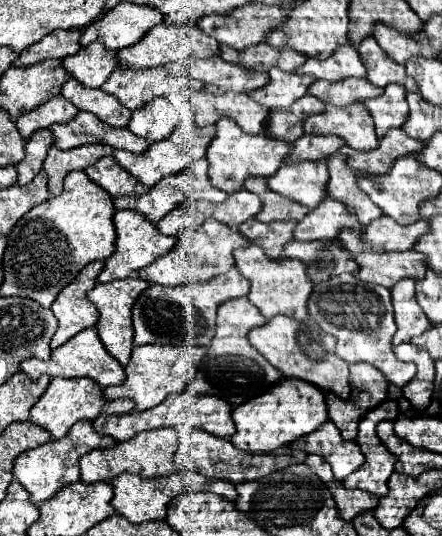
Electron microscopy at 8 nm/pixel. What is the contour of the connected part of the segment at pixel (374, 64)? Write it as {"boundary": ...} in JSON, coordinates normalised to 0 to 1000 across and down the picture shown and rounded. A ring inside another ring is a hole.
{"boundary":[[[826,69],[812,80],[808,95],[830,129],[830,147],[844,159],[871,162],[880,155],[898,155],[898,159],[912,159],[921,170],[943,170],[943,159],[916,136],[916,125],[894,118],[885,106],[876,106],[876,99],[867,99],[867,91],[857,91],[857,84],[844,69]]]}

